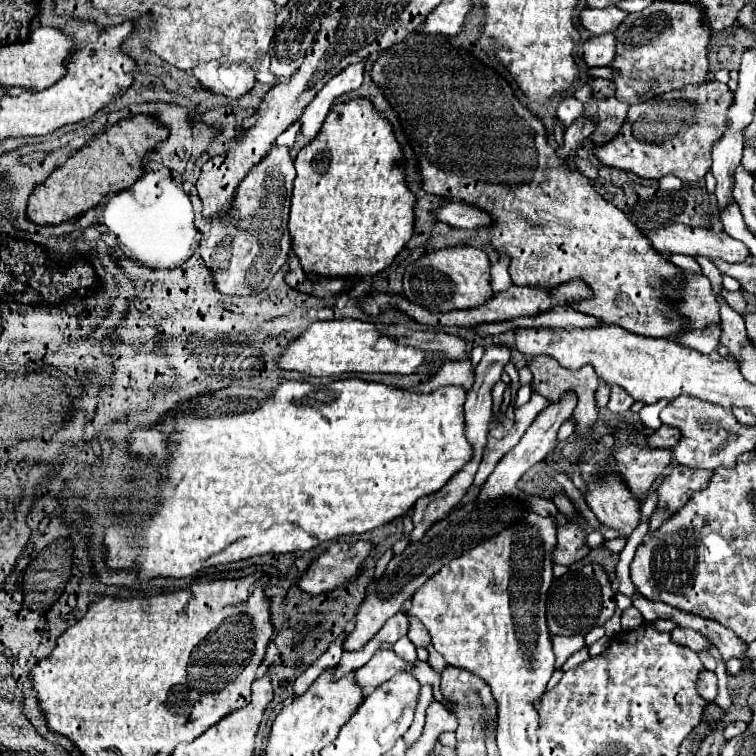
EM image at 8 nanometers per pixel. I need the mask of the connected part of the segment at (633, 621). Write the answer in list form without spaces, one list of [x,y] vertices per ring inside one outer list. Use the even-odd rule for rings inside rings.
[[[631,606],[623,611],[621,616],[621,627],[622,630],[634,630],[644,624],[644,618],[641,613],[634,607]]]

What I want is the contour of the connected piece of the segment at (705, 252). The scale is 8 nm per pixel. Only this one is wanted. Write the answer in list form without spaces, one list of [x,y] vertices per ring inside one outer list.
[[[671,224],[667,228],[643,232],[651,248],[659,254],[687,254],[687,256],[707,256],[711,260],[723,258],[727,262],[741,262],[749,256],[743,242],[731,238],[725,232],[713,228],[693,228],[685,224]]]

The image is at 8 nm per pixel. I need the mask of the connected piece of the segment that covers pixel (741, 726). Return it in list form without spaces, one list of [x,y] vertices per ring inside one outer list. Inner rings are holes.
[[[731,722],[731,724],[727,724],[725,726],[725,730],[723,730],[723,736],[725,736],[725,740],[731,740],[731,738],[735,738],[735,736],[739,736],[739,734],[743,734],[747,730],[747,724],[745,722]]]

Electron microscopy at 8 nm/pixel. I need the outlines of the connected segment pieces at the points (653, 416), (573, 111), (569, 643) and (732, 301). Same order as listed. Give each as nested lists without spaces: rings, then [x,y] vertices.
[[[663,398],[663,400],[657,400],[655,404],[645,404],[643,410],[639,412],[641,422],[643,422],[647,428],[657,430],[657,428],[662,425],[662,422],[659,422],[659,412],[661,412],[665,406],[667,406],[667,400],[665,400],[665,398]]]
[[[565,98],[557,104],[557,118],[569,126],[571,122],[575,122],[575,118],[583,112],[583,104],[577,98]]]
[[[569,636],[569,638],[553,638],[553,654],[555,654],[555,666],[561,668],[563,662],[577,650],[585,646],[583,636]]]
[[[721,288],[721,296],[723,296],[723,300],[725,300],[735,312],[745,314],[745,310],[747,310],[747,302],[745,302],[745,298],[743,298],[741,292],[727,292],[725,288]]]

